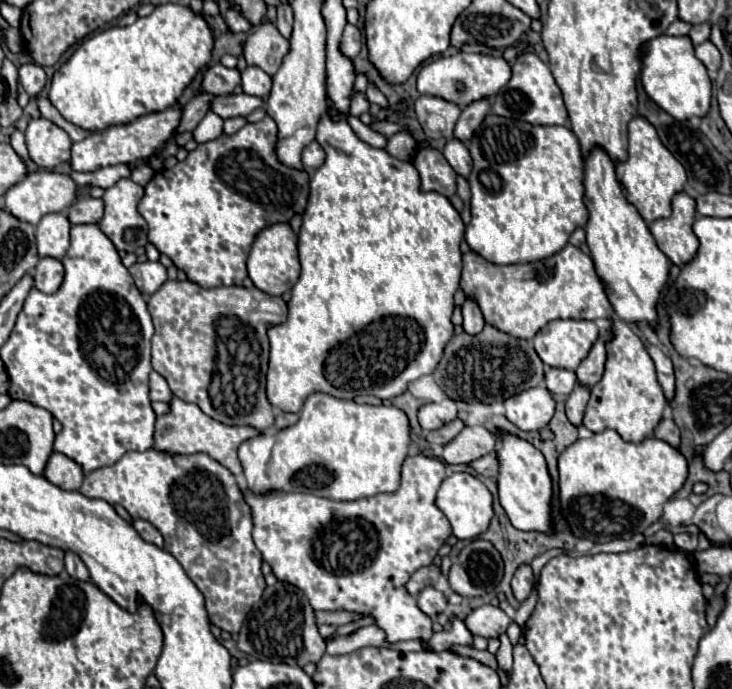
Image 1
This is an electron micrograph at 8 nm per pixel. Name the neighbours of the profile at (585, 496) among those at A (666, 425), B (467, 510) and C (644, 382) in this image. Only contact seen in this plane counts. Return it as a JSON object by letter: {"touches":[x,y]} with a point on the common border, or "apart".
{"A":{"touches":[665,442]},"B":"apart","C":{"touches":[620,435]}}

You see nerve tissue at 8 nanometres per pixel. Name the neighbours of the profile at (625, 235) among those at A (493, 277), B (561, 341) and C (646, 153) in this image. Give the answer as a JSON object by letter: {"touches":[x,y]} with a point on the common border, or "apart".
{"A":{"touches":[602,282]},"B":"apart","C":{"touches":[626,197]}}

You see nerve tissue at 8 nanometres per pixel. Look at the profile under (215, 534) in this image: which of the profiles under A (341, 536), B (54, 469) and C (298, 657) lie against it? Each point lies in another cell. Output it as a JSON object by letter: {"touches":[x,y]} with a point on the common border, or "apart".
{"A":{"touches":[253,525]},"B":{"touches":[82,481]},"C":{"touches":[250,610]}}

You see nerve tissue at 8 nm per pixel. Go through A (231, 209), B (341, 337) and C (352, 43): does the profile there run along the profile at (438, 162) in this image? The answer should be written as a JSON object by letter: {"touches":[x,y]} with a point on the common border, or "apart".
{"A":"apart","B":{"touches":[419,182]},"C":"apart"}

